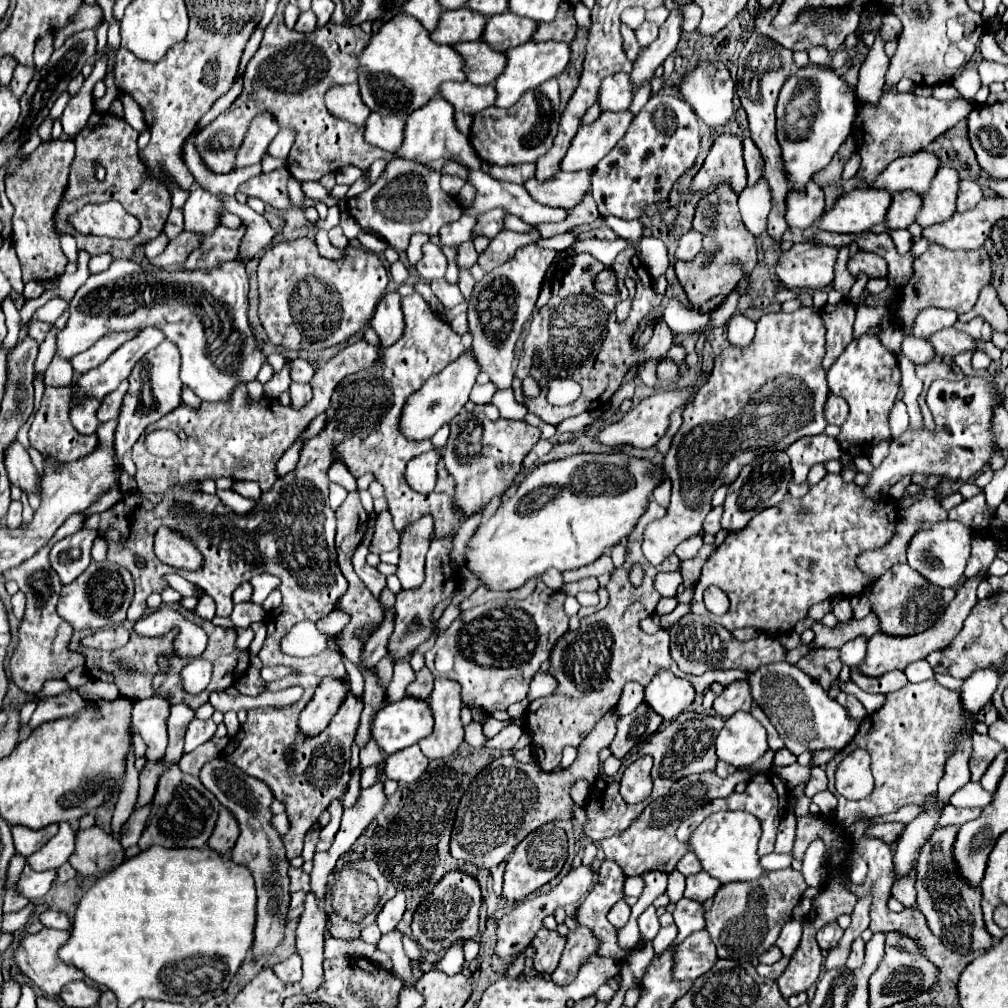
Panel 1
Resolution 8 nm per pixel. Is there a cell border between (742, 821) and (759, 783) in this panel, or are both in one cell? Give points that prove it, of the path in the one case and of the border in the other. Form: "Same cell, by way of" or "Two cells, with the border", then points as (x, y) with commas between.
Two cells, with the border (689, 845), (690, 838), (695, 829), (710, 814), (721, 811), (744, 811), (753, 814), (761, 822), (761, 838), (758, 852), (761, 857)

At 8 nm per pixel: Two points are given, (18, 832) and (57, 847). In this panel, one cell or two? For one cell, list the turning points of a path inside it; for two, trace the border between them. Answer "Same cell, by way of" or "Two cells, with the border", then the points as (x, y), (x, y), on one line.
Two cells, with the border (26, 858), (38, 852), (42, 846), (45, 846), (52, 840), (58, 833), (59, 823)

